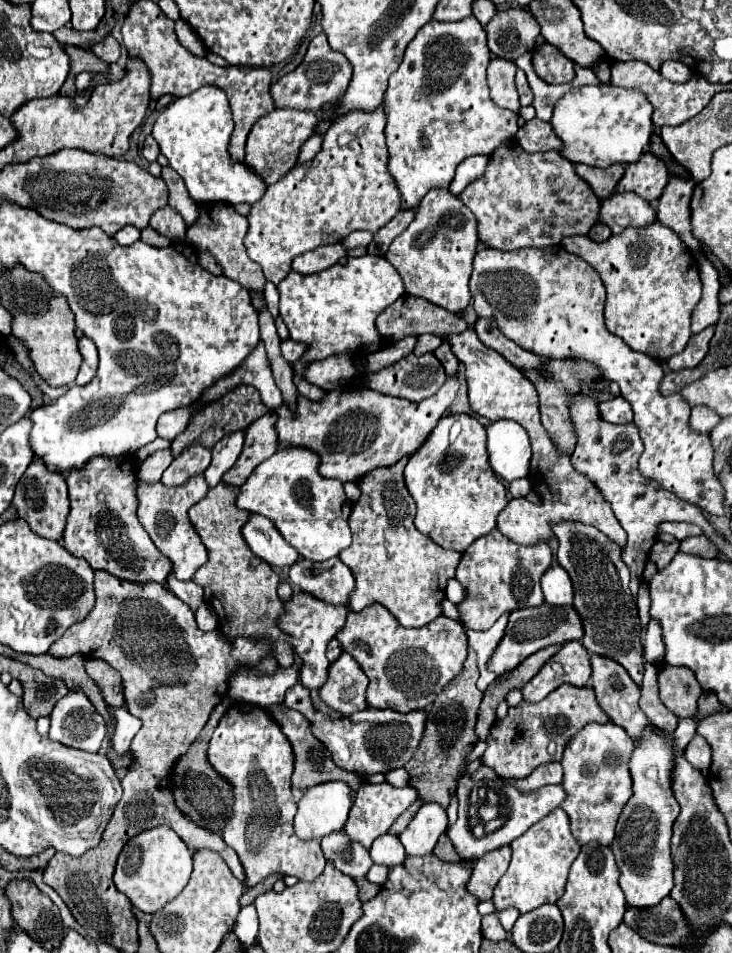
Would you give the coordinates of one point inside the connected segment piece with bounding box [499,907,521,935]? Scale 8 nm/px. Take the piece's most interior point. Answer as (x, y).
(509, 916)

